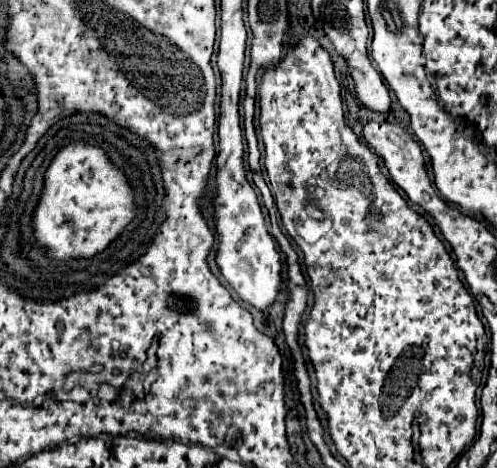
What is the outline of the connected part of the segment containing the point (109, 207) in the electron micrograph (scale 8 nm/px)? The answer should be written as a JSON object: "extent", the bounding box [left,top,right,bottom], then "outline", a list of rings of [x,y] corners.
{"extent":[33,142,135,260],"outline":[[[75,142],[59,150],[59,154],[53,158],[45,174],[45,188],[39,200],[39,212],[35,212],[35,218],[33,218],[35,238],[57,260],[91,258],[93,254],[107,248],[123,232],[123,228],[133,220],[133,216],[135,216],[133,190],[127,184],[127,178],[123,176],[123,172],[109,162],[107,154],[101,148]]]}

